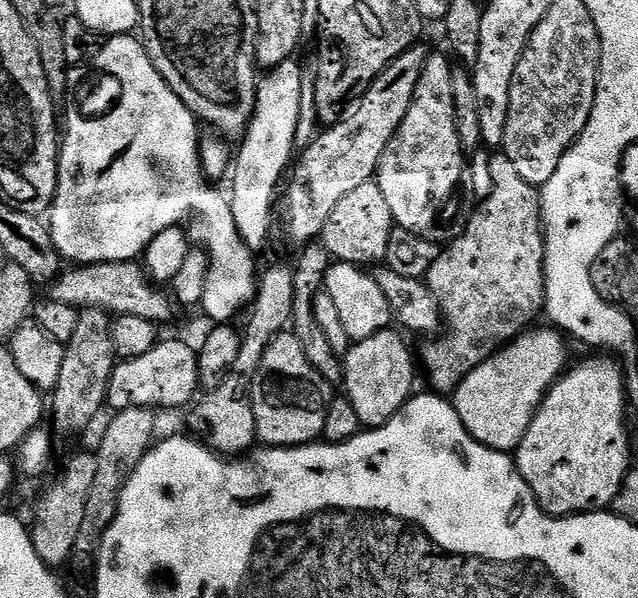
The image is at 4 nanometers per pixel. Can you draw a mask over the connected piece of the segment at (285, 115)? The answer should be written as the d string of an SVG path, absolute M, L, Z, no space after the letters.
M284 61L258 80L256 105L233 167L233 181L229 190L232 214L236 230L254 253L259 253L265 245L271 229L271 207L275 191L277 187L280 188L295 153L299 107L302 106L302 83L305 80L305 74L296 61Z

